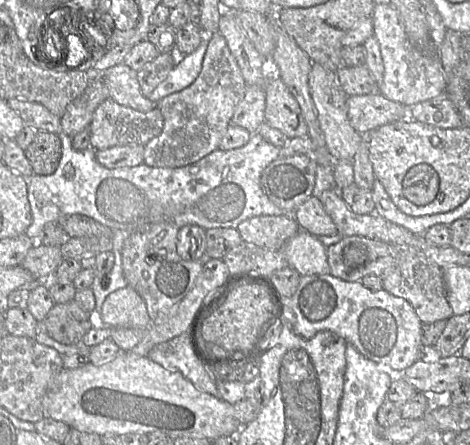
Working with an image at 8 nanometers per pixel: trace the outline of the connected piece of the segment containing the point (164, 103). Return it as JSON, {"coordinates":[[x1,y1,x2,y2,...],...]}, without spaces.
{"coordinates":[[213,34,204,55,202,69,187,88,157,102,164,127,160,135,144,146,144,164,157,168,178,168,193,164,219,149,234,111,243,99,246,83,225,38]]}

